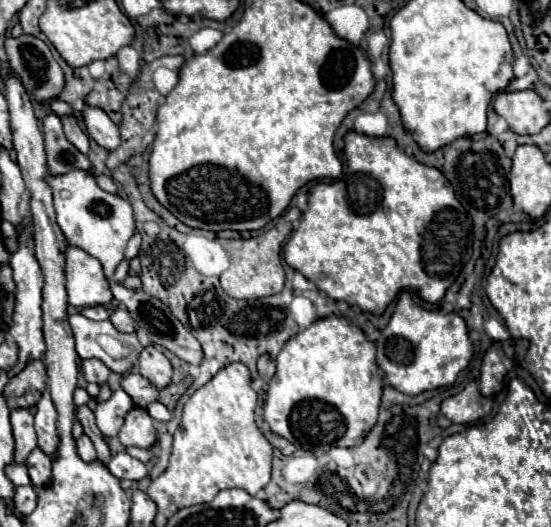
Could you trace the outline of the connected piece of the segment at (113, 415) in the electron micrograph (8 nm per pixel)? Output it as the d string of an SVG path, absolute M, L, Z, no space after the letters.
M123 389L113 391L111 399L99 403L95 409L95 423L97 423L99 431L103 433L103 437L115 437L123 425L125 415L133 407L135 407L133 399Z

